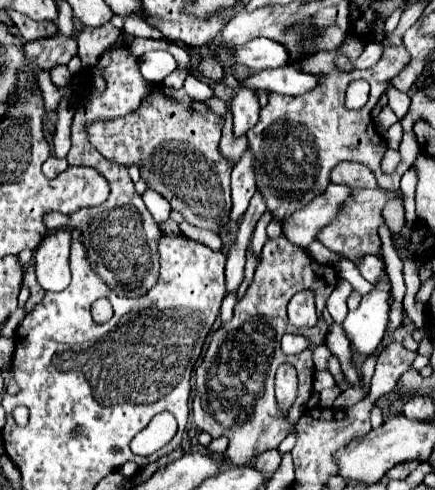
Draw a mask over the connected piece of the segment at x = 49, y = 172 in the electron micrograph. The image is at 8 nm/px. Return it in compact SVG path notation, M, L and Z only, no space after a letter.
M51 155L45 163L43 163L43 173L45 173L45 177L49 177L49 179L53 179L55 175L59 175L61 171L65 171L67 169L67 161L65 159L57 159L55 155Z

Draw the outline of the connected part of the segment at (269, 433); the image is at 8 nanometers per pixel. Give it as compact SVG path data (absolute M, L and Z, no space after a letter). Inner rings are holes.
M283 235L279 239L269 239L261 251L261 261L257 263L255 269L255 277L249 285L249 289L245 291L245 295L241 297L241 301L235 305L233 309L233 317L223 323L209 341L207 353L205 357L199 361L197 369L195 369L195 399L193 399L193 421L195 425L209 433L211 437L227 437L229 439L229 447L225 449L225 453L221 455L221 459L225 463L235 463L235 465L243 465L249 463L251 459L259 456L263 452L278 448L279 443L291 433L293 423L289 423L289 419L285 419L275 405L275 371L281 363L295 363L297 375L299 375L299 395L295 399L295 415L301 415L303 409L301 405L309 399L309 395L313 393L313 363L311 363L311 351L303 351L301 355L285 355L281 351L281 337L287 333L289 329L289 319L287 319L287 305L289 299L297 293L297 291L313 291L315 295L315 305L317 305L317 315L319 321L315 327L311 329L303 329L303 335L307 335L311 339L311 343L325 343L325 335L327 335L327 323L321 315L327 297L331 295L331 291L337 285L337 271L329 265L321 265L315 259L311 259L311 255L301 249L301 247L291 247L291 243L287 243L287 239L283 239Z

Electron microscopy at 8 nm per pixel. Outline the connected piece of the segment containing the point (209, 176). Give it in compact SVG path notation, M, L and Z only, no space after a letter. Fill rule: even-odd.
M157 85L157 89L151 87L143 97L141 109L113 121L97 121L87 127L87 133L103 157L125 167L139 165L147 187L163 195L171 203L171 209L181 211L187 223L223 235L227 233L225 227L231 213L229 175L233 163L219 151L223 117L215 115L207 103L203 109L199 107L201 103L189 99L183 89L175 91L167 85ZM177 187L189 187L193 205L177 205Z

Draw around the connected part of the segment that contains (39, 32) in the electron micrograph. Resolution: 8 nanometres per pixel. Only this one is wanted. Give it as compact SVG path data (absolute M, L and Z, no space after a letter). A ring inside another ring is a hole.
M9 9L7 11L13 25L19 29L21 37L25 41L35 41L35 39L43 39L43 37L53 37L55 31L57 31L57 25L53 23L47 23L47 21L33 21L33 19L27 19L25 15L19 15L17 11Z

